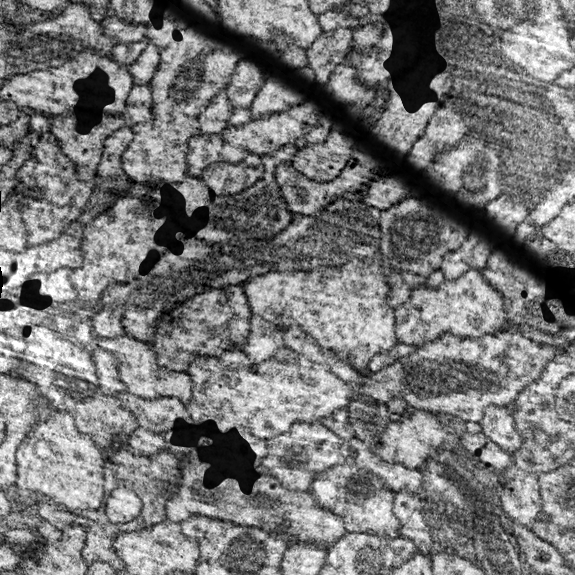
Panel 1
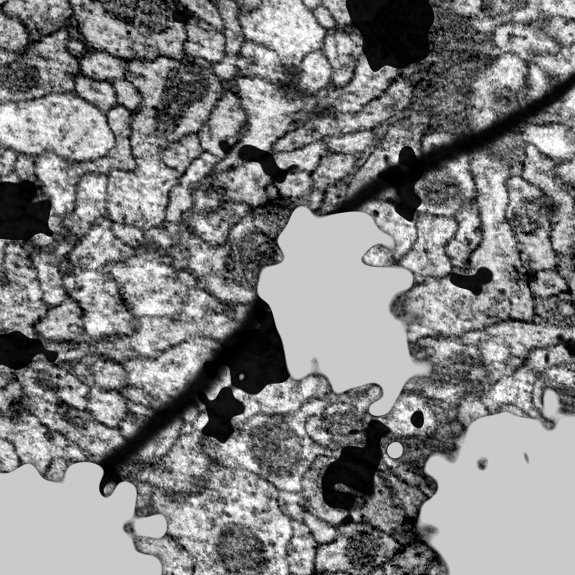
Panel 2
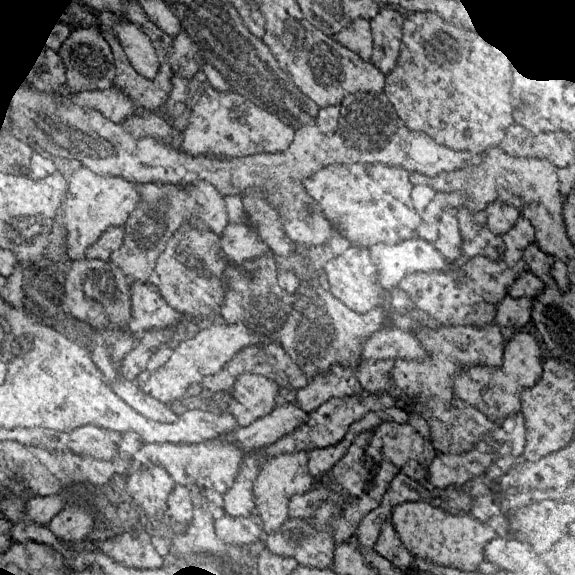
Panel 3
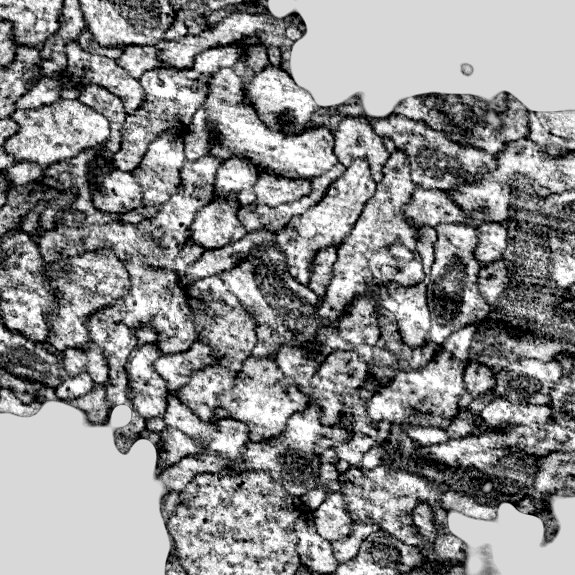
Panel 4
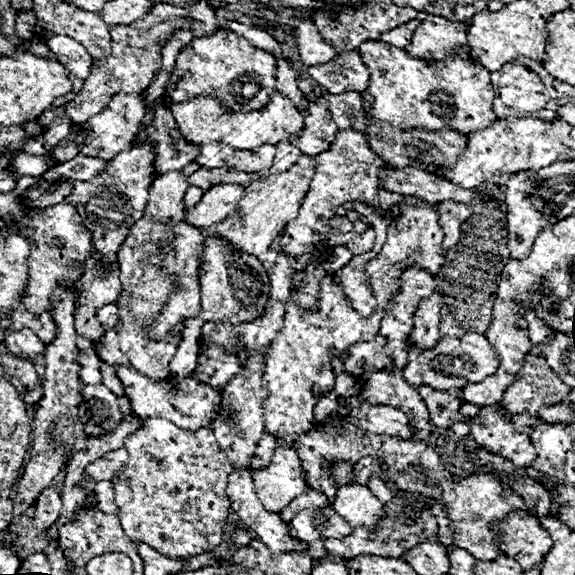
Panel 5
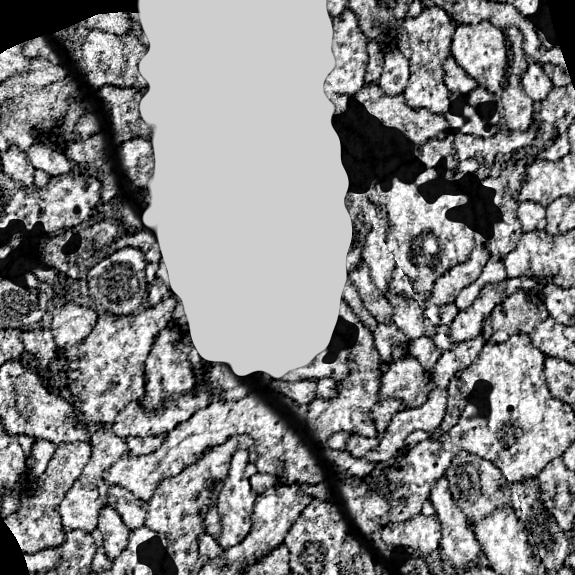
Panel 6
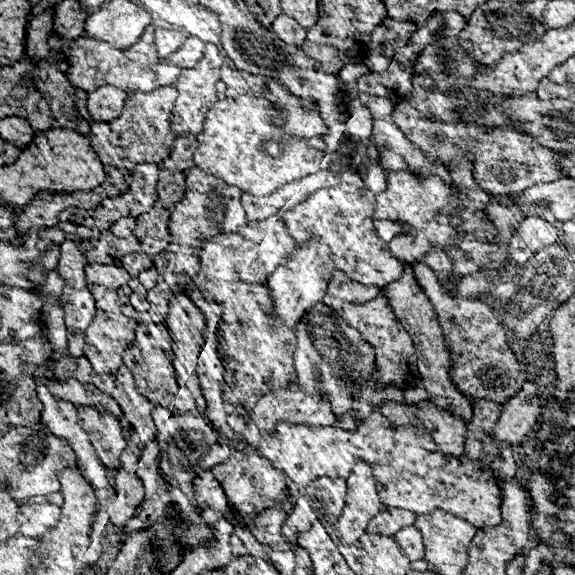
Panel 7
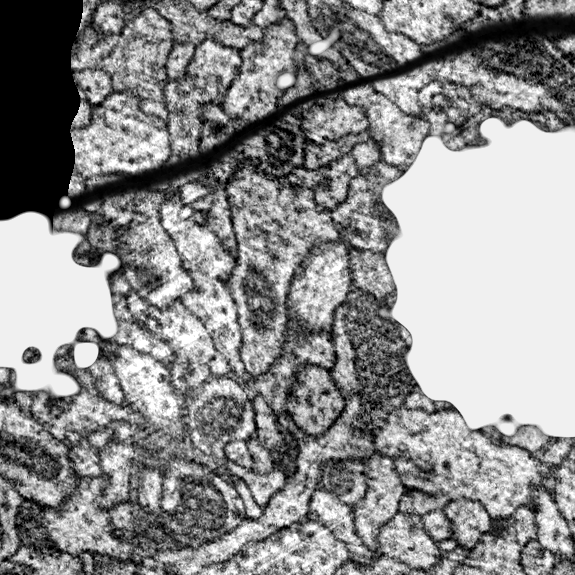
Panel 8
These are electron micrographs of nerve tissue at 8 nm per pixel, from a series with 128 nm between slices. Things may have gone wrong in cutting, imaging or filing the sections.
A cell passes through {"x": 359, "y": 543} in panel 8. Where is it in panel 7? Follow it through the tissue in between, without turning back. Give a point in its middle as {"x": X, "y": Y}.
{"x": 331, "y": 571}

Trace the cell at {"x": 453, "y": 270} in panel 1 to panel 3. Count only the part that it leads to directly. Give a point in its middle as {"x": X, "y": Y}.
{"x": 162, "y": 207}

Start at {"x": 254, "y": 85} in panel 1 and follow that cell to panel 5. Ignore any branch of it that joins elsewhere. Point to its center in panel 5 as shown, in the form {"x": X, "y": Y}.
{"x": 204, "y": 121}

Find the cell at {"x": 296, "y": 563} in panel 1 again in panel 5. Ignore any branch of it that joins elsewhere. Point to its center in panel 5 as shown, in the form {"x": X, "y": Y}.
{"x": 245, "y": 502}

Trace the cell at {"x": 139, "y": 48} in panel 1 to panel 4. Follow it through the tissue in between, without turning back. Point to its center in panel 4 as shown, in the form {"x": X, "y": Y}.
{"x": 110, "y": 105}

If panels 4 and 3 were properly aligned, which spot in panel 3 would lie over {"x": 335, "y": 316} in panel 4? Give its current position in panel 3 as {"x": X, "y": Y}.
{"x": 266, "y": 243}

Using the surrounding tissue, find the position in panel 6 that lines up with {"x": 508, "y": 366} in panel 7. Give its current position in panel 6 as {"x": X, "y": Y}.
{"x": 325, "y": 554}

